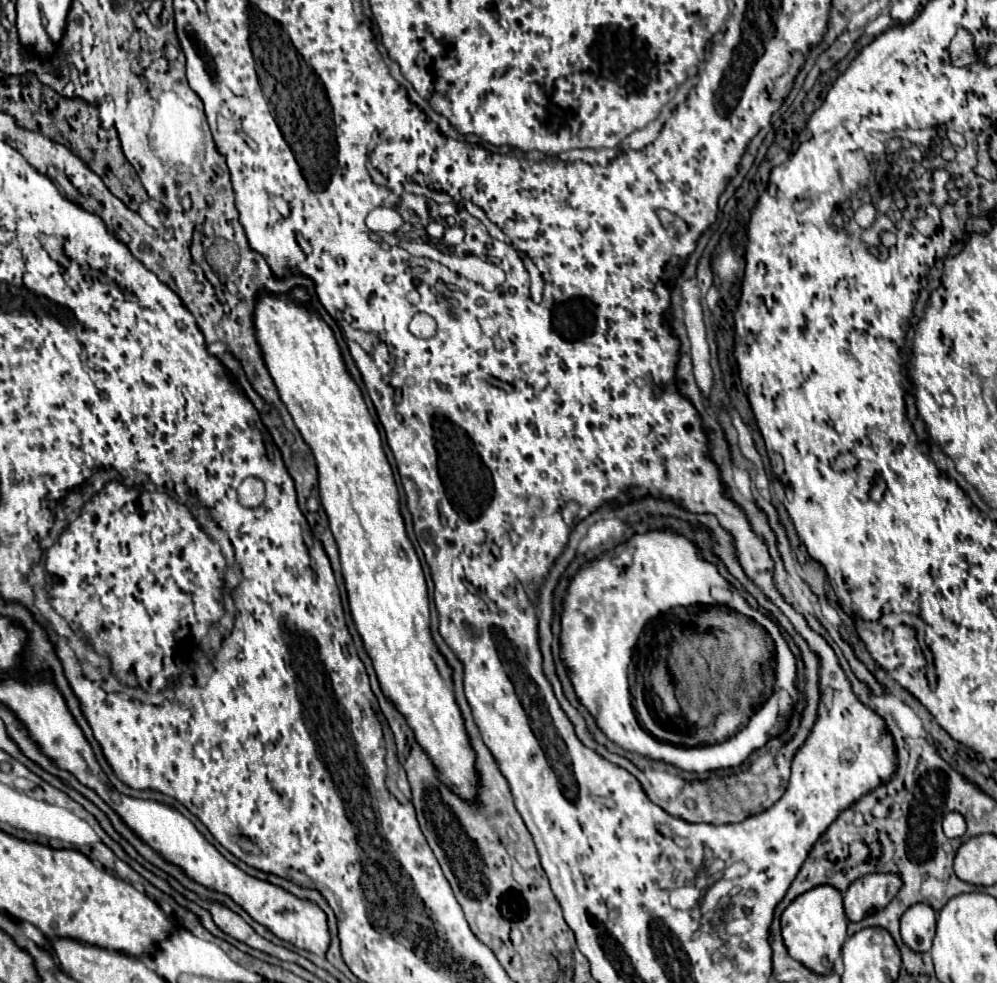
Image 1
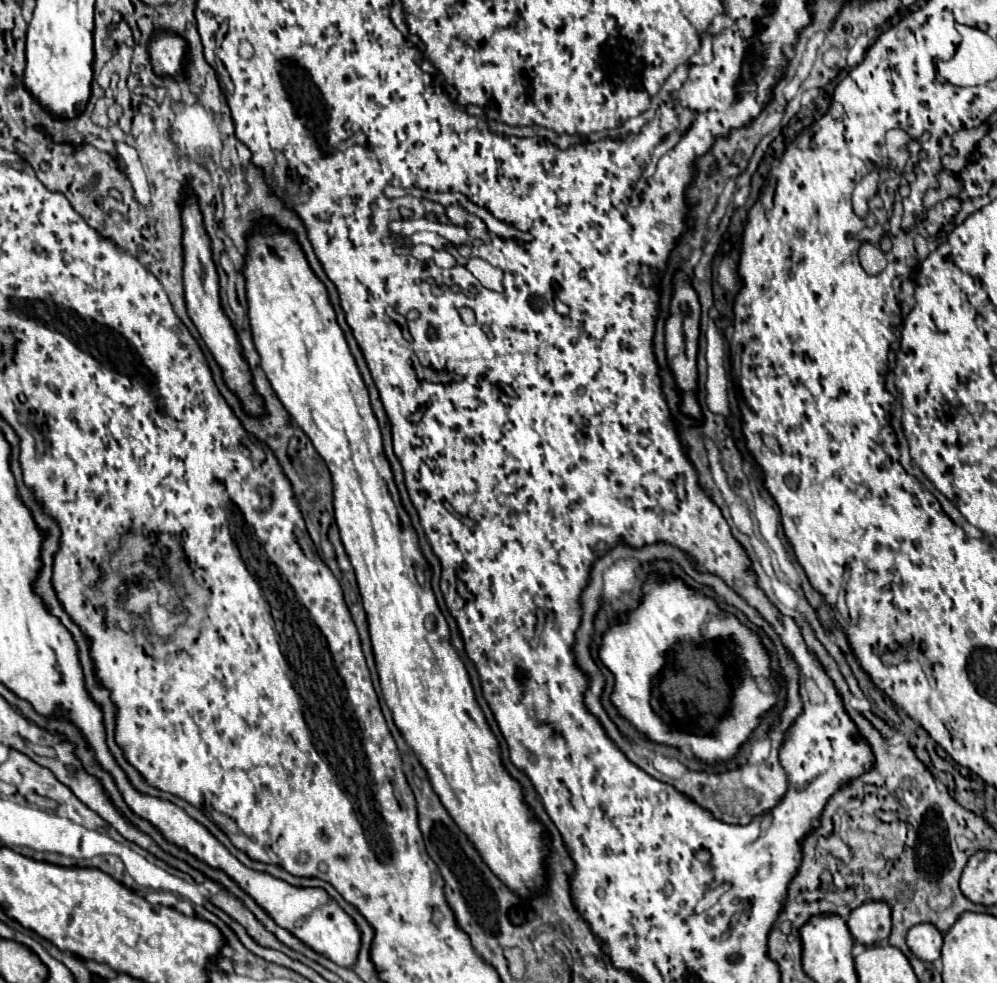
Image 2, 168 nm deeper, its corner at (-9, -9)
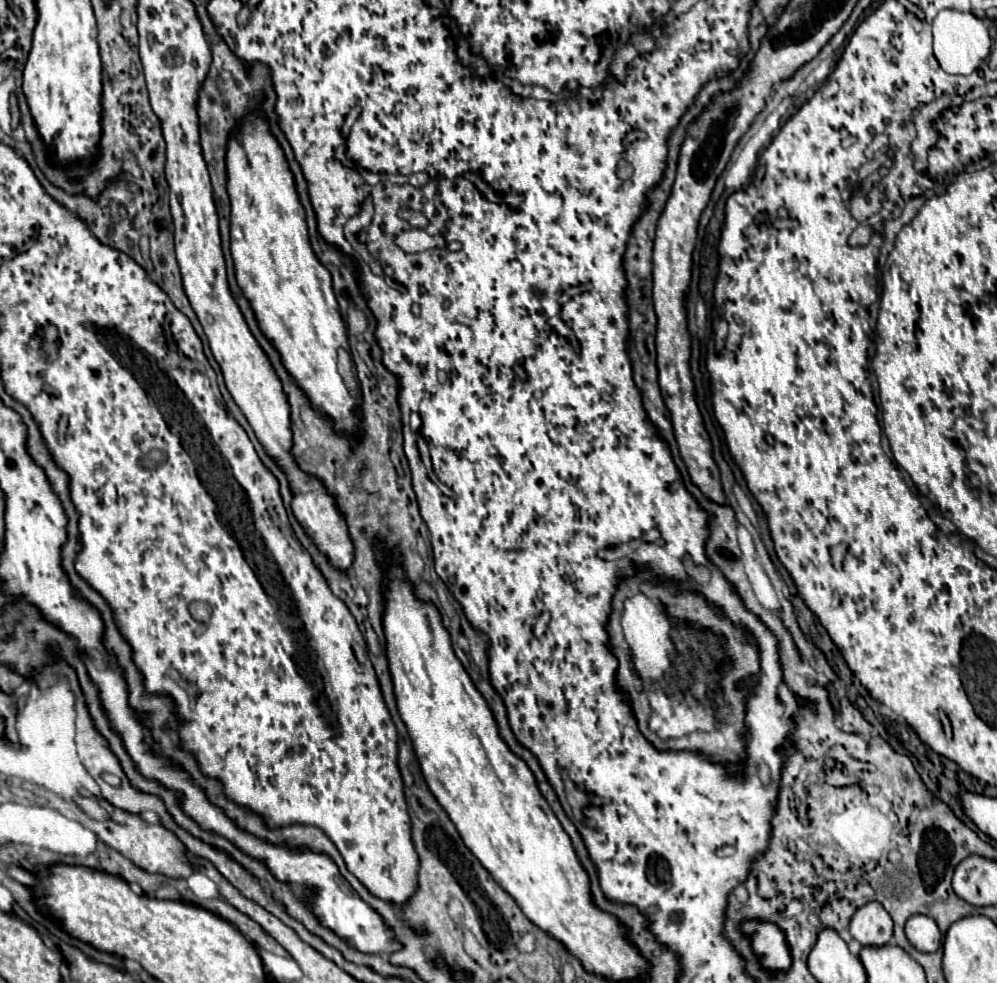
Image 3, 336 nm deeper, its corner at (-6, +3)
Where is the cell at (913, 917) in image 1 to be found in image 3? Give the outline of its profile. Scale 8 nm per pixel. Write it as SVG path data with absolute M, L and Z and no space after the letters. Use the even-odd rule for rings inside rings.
M912 916L906 922L906 936L918 952L936 952L940 948L942 934L930 916Z

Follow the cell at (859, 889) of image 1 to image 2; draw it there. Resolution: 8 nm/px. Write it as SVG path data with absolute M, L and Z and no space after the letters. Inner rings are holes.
M883 900L865 902L859 908L851 910L847 926L853 938L867 946L887 940L891 932L891 908Z

